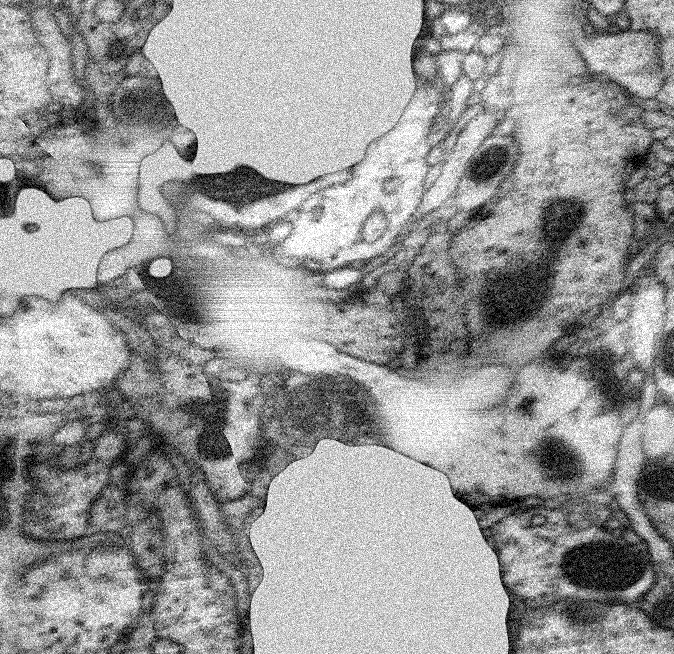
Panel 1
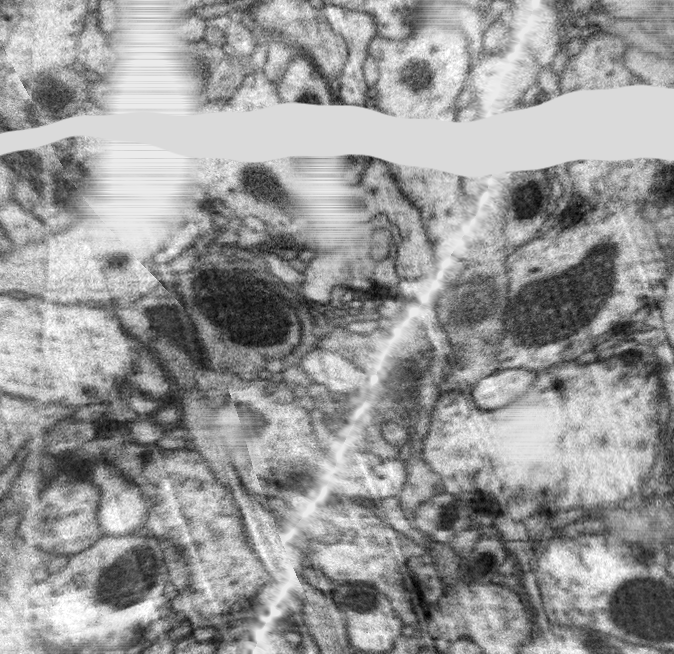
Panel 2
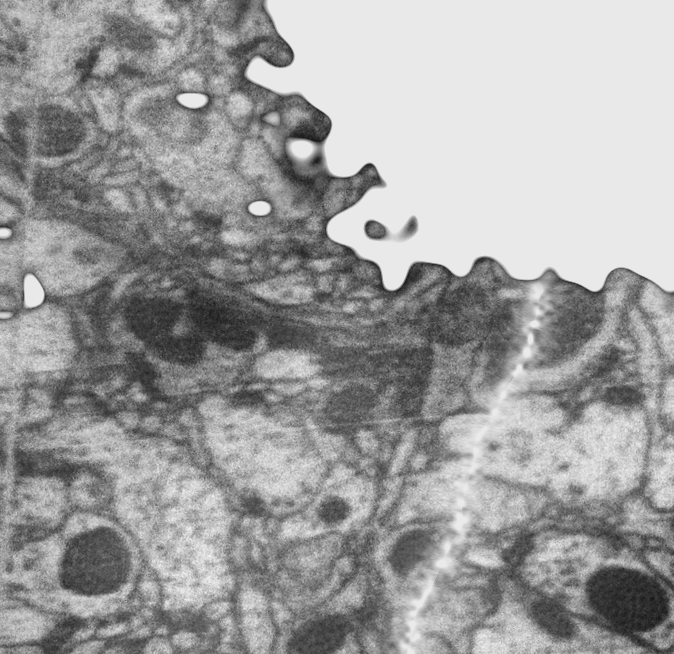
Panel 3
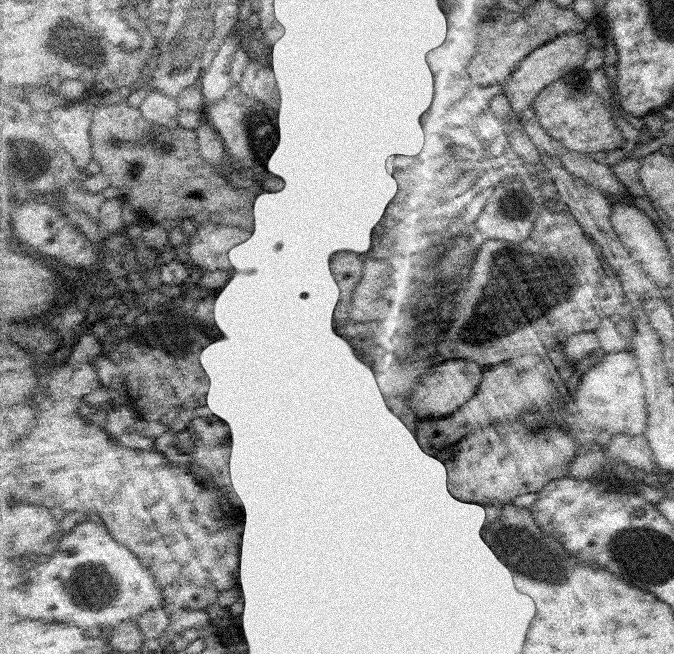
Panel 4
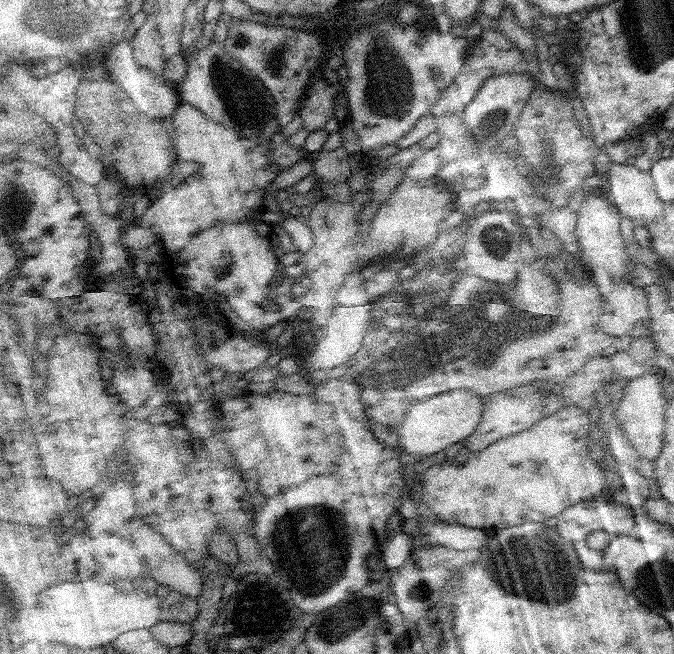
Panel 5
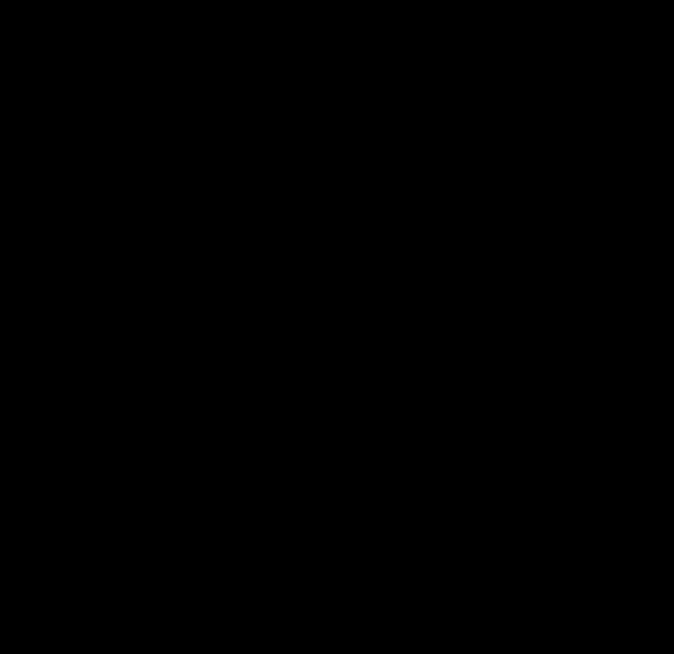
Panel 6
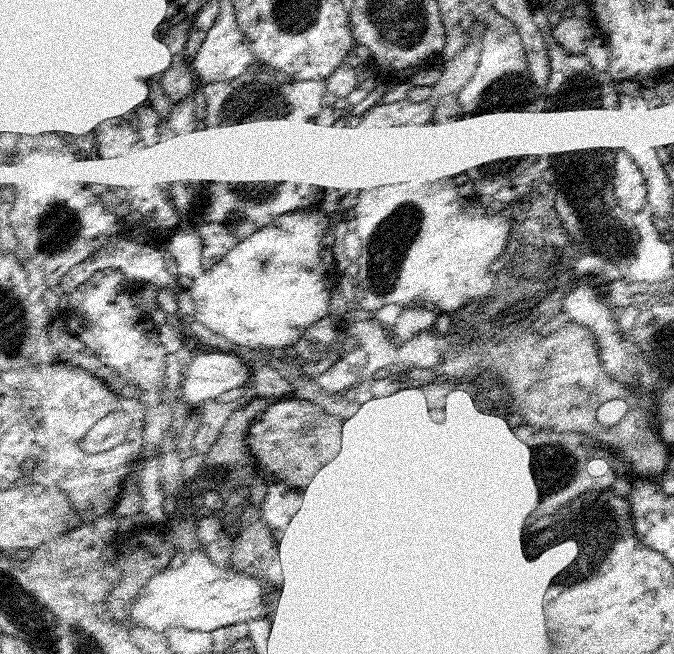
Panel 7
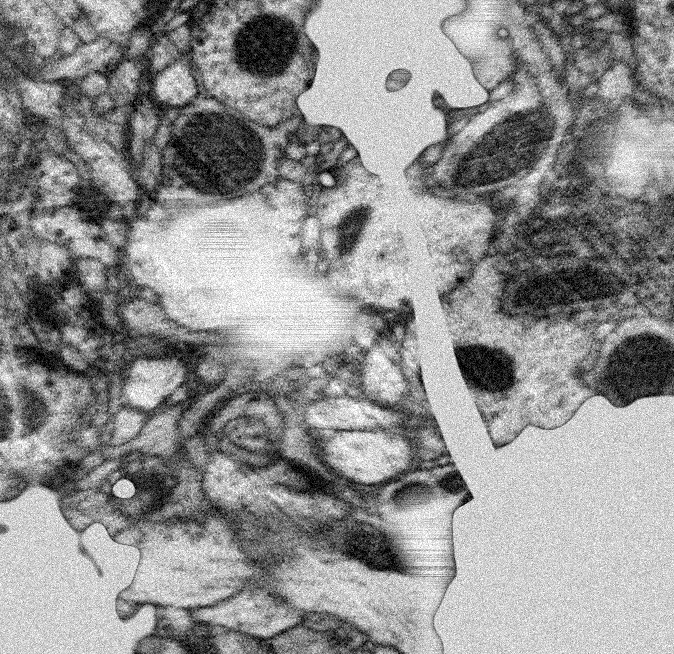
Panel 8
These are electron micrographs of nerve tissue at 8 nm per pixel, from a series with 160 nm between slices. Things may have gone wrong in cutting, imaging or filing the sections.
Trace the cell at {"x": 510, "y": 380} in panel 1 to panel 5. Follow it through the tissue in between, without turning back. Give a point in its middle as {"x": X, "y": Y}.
{"x": 433, "y": 423}

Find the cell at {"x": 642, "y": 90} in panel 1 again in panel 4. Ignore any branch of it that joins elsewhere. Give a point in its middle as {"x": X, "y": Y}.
{"x": 559, "y": 59}

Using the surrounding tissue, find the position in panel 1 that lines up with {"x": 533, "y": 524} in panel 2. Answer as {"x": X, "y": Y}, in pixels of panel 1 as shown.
{"x": 496, "y": 509}

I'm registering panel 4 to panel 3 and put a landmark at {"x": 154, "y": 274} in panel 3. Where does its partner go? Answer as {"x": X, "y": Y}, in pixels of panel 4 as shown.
{"x": 134, "y": 294}

